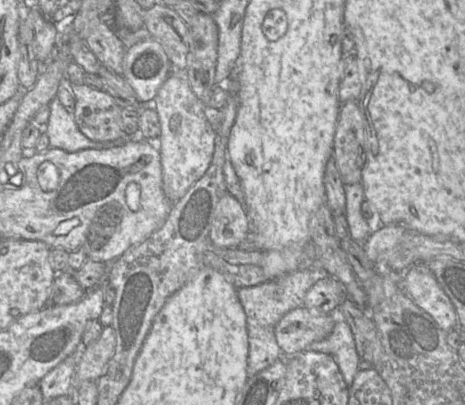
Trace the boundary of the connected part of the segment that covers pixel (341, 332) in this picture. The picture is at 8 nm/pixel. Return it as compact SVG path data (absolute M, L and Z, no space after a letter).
M338 310L330 313L335 319L335 325L330 335L313 342L307 350L330 355L339 367L339 370L348 388L352 385L358 371L360 357L356 350L353 333L347 322L339 315Z

